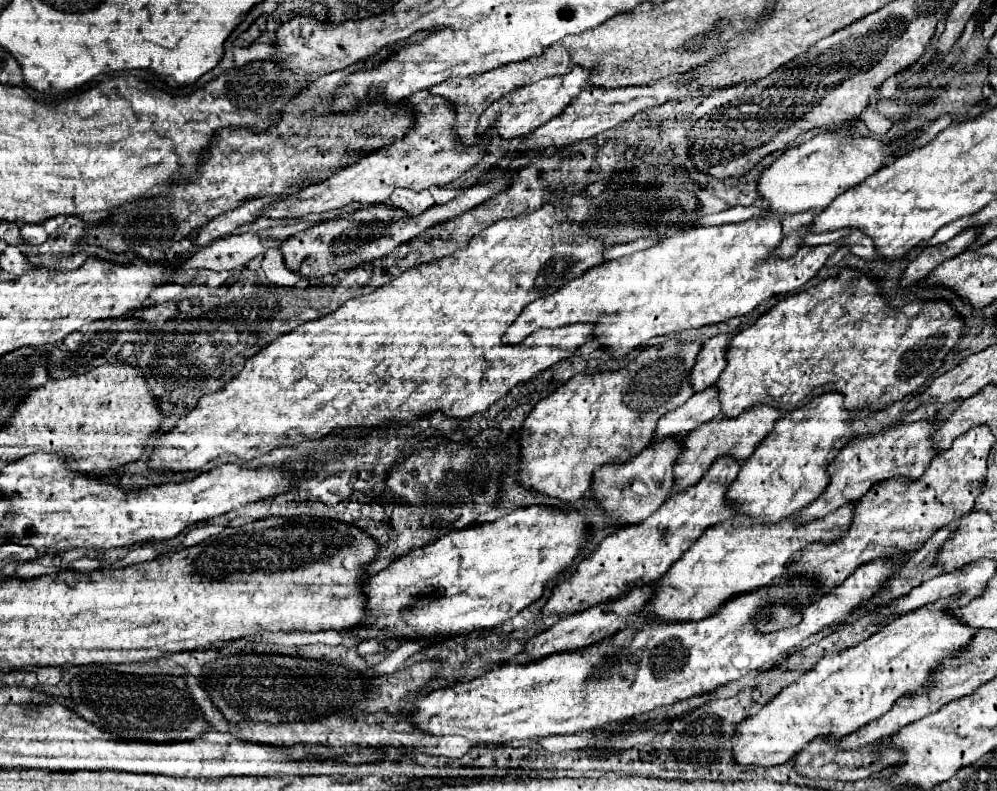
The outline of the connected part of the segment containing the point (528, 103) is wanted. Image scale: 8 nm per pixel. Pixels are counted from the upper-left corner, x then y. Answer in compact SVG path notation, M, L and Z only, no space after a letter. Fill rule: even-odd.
M575 66L565 76L543 78L531 86L521 86L519 90L513 90L505 98L499 98L489 108L485 108L485 112L481 114L481 118L477 122L475 134L481 138L485 134L485 130L493 128L493 130L497 130L499 138L511 140L511 138L519 138L519 136L533 132L537 126L549 122L549 118L555 118L557 114L561 114L561 110L571 102L571 98L575 98L589 84L589 76L591 76L591 70L583 70L581 66Z

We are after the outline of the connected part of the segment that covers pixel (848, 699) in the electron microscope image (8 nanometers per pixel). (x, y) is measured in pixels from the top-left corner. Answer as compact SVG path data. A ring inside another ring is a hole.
M945 602L923 606L889 622L881 632L847 648L839 654L827 654L801 678L785 686L759 712L747 716L733 736L733 758L747 766L779 766L797 754L817 736L839 740L871 720L885 714L901 694L915 694L927 686L931 670L967 646L975 634L943 610Z

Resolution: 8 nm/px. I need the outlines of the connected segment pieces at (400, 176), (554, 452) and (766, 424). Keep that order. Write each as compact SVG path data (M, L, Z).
M419 90L411 94L407 100L403 98L403 104L415 108L417 114L415 114L413 126L401 140L361 158L353 166L337 172L333 178L321 184L309 186L299 194L293 194L287 198L279 198L277 202L269 204L259 214L259 218L303 218L307 214L321 214L327 210L343 208L353 202L361 206L383 204L385 200L389 200L395 188L409 188L409 190L421 192L431 186L445 186L455 178L459 178L461 174L465 174L467 170L471 170L483 158L481 156L485 148L483 140L479 140L475 146L469 146L469 148L459 146L451 130L451 124L455 122L455 114L449 102L445 102L443 98L431 96L427 90Z
M669 338L665 346L645 348L627 368L619 372L597 372L593 376L577 374L567 384L559 386L551 396L543 398L521 426L521 462L517 468L517 482L551 498L563 502L577 502L591 488L591 474L597 466L621 464L637 456L653 438L657 420L675 410L693 396L689 374L701 344L679 344Z
M757 406L749 412L743 412L739 418L731 418L731 420L713 420L705 426L699 426L697 430L693 430L693 434L687 434L681 442L683 450L679 452L677 460L675 460L675 486L673 492L685 492L689 486L697 484L699 478L709 470L709 466L719 458L719 456L731 456L733 460L745 462L753 450L759 446L759 442L771 432L771 428L775 426L777 418L781 416L779 410L771 408L771 406Z

